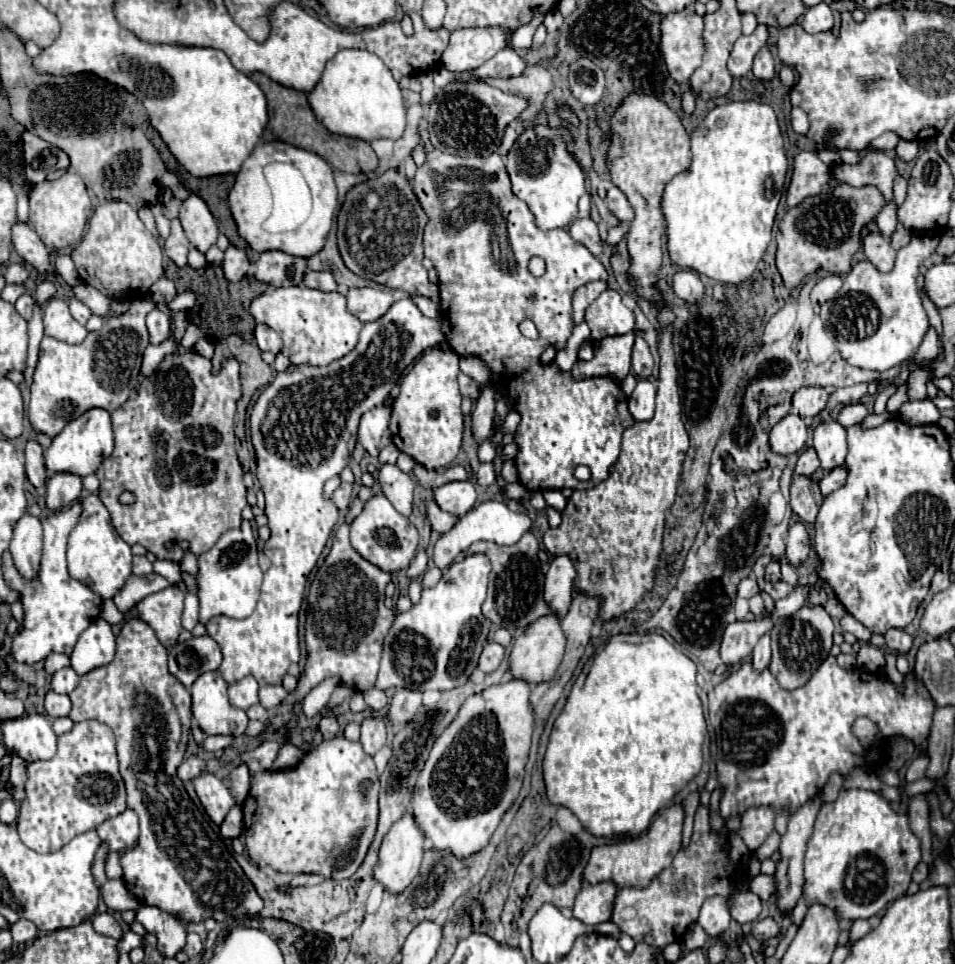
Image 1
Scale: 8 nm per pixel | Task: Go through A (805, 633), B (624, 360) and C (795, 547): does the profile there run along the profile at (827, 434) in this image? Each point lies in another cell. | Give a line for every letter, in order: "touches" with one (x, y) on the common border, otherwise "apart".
A: apart
B: apart
C: apart

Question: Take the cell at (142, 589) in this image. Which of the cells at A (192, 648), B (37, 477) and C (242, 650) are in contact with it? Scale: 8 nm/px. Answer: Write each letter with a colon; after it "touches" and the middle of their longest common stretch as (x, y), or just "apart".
A: apart
B: apart
C: apart

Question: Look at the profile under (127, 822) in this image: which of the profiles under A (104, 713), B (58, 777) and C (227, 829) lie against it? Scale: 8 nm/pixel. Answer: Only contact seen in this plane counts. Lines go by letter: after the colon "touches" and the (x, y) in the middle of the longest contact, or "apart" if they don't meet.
A: touches (138, 825)
B: touches (111, 817)
C: apart

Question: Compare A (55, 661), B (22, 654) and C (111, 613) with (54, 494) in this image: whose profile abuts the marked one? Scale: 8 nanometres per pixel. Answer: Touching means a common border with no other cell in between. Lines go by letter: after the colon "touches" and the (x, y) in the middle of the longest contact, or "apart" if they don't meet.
A: apart
B: touches (66, 506)
C: apart

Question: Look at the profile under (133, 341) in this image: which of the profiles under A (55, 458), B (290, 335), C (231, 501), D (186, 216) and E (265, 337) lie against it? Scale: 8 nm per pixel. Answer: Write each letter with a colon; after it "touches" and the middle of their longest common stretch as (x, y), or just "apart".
A: touches (80, 415)
B: apart
C: touches (129, 395)
D: apart
E: apart

